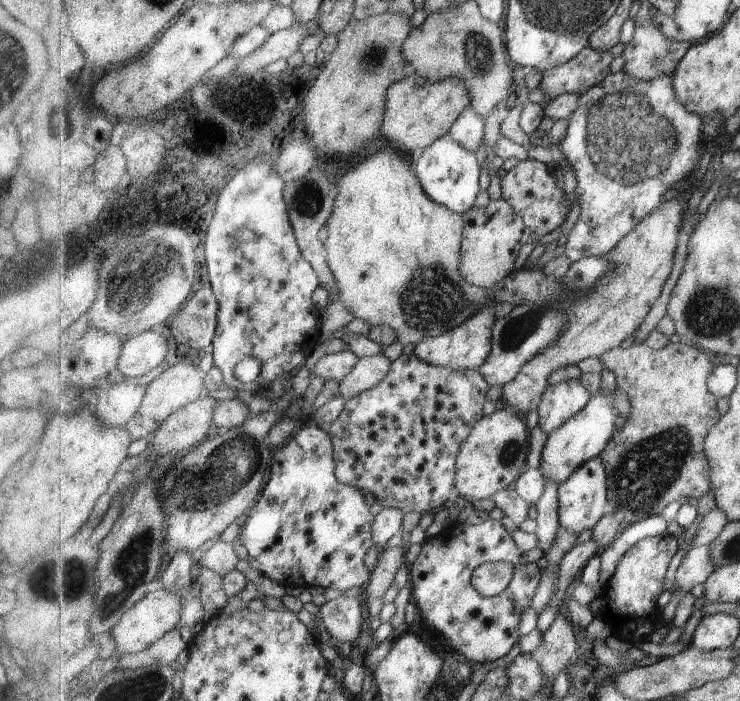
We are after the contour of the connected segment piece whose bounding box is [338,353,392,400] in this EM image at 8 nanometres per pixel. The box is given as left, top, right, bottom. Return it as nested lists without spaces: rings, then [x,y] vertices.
[[[381,353],[371,357],[361,357],[345,380],[341,380],[340,397],[351,400],[354,396],[376,387],[390,371],[392,360]]]

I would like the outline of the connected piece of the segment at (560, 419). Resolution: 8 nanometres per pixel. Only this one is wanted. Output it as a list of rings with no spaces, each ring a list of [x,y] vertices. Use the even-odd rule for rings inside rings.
[[[579,380],[549,385],[538,411],[538,427],[545,434],[553,434],[557,428],[583,412],[591,400],[589,390]]]

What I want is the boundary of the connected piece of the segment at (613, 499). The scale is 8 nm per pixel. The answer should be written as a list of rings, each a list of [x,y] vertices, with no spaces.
[[[682,342],[669,343],[662,349],[654,349],[648,345],[633,345],[630,347],[617,347],[612,351],[607,351],[603,356],[599,357],[600,362],[604,368],[609,369],[615,373],[618,380],[618,386],[626,393],[628,400],[630,401],[630,414],[629,418],[626,418],[626,422],[621,428],[613,434],[613,440],[609,440],[607,448],[600,454],[599,458],[605,461],[605,470],[608,472],[608,497],[609,497],[609,509],[615,515],[617,520],[620,520],[624,525],[632,525],[651,516],[660,515],[662,510],[665,510],[671,502],[681,500],[681,498],[703,498],[705,494],[709,494],[712,488],[712,476],[711,466],[707,455],[705,454],[705,441],[706,436],[712,428],[717,426],[717,423],[721,420],[721,414],[717,410],[717,397],[709,390],[708,380],[712,375],[714,363],[709,360],[709,356],[695,345],[685,345]]]

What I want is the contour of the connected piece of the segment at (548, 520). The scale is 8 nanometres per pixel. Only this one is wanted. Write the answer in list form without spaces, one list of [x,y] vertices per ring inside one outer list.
[[[553,480],[545,481],[545,492],[541,497],[541,500],[536,504],[537,510],[537,546],[545,552],[545,555],[555,538],[557,538],[557,532],[560,527],[560,516],[559,516],[559,487],[560,484],[553,482]]]

